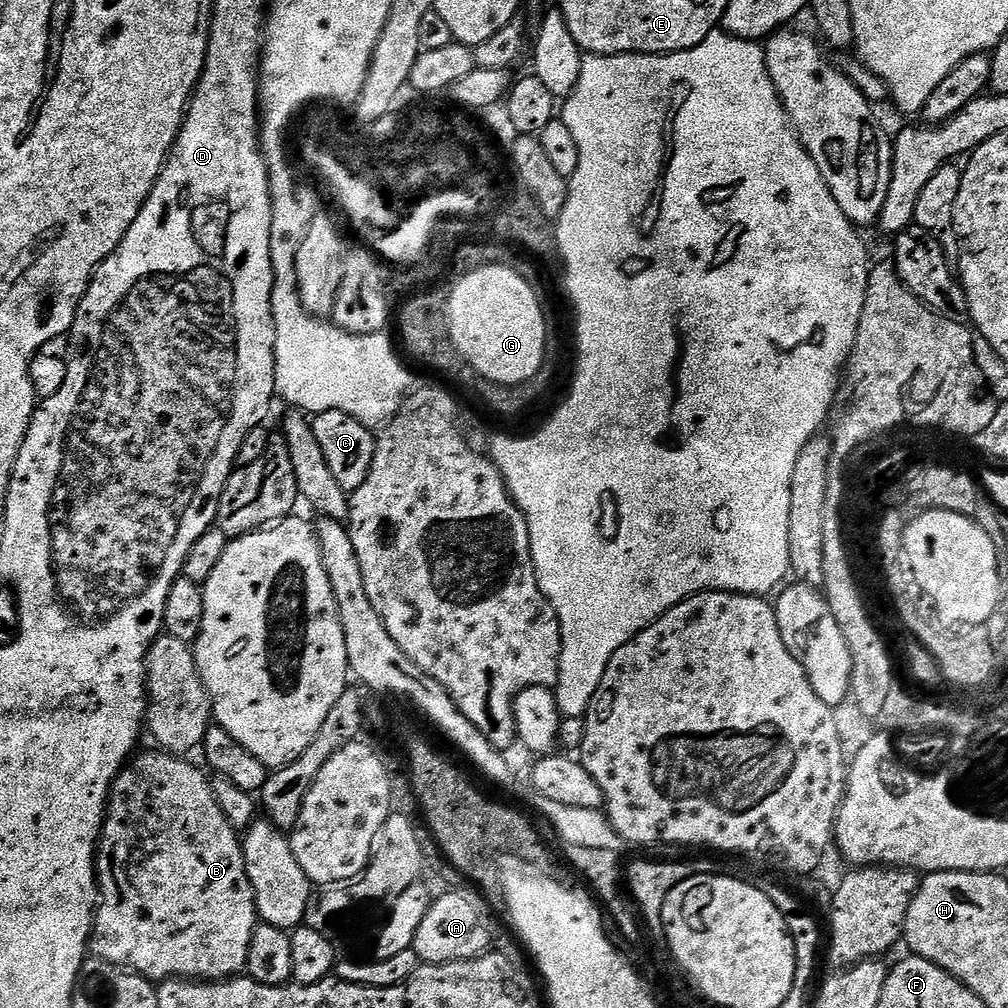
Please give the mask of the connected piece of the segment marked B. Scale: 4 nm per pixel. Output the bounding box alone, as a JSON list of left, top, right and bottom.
[90,750,258,982]

